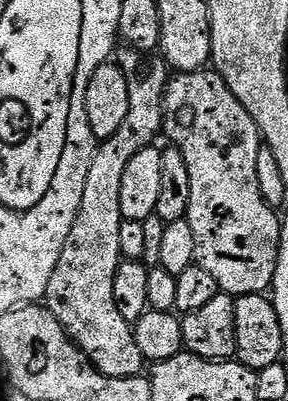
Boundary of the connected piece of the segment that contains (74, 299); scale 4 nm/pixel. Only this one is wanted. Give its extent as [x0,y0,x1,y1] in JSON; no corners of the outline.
[43,48,171,379]

